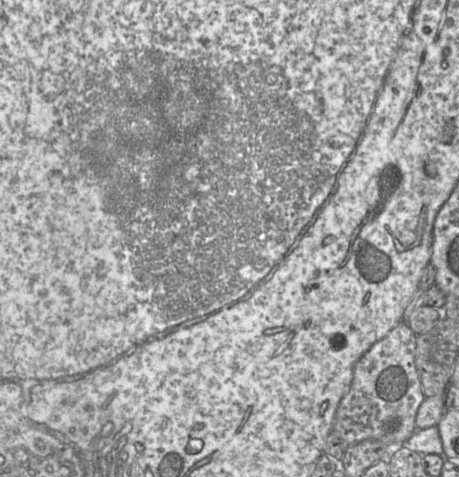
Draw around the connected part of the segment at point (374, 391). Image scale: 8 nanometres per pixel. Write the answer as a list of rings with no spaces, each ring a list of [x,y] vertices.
[[[401,322],[374,343],[355,363],[348,389],[341,398],[332,420],[334,432],[347,446],[364,440],[377,440],[386,445],[404,444],[415,432],[417,411],[426,398],[415,365],[415,350],[416,334],[407,322]]]

